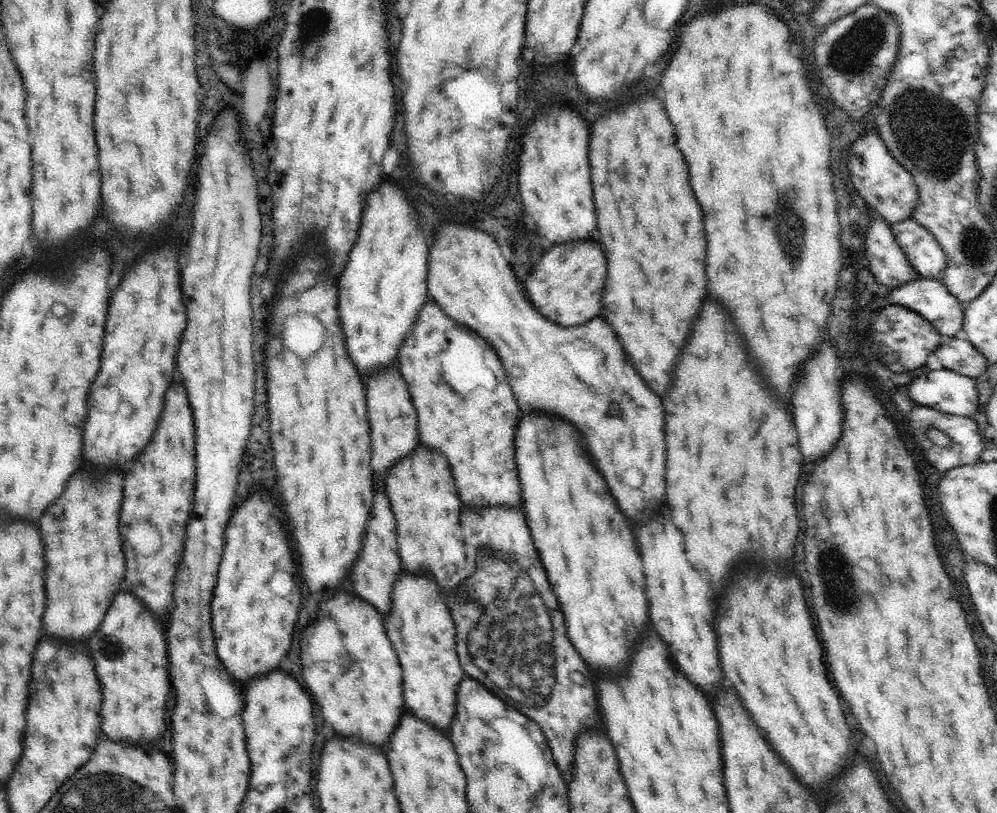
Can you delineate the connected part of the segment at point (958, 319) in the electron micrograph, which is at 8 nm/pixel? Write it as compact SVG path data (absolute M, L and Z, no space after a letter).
M925 279L910 281L897 289L890 289L887 296L892 298L892 305L902 305L920 313L945 339L962 337L962 325L964 324L965 312L962 311L962 304L949 291L940 279Z

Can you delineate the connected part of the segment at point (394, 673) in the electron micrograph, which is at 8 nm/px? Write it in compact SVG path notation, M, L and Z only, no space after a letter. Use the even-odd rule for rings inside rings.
M338 590L318 606L316 622L310 622L300 640L300 662L312 698L322 706L322 716L342 736L384 748L402 712L402 670L396 652L382 626L382 614L372 604L350 592ZM314 652L320 652L314 662Z

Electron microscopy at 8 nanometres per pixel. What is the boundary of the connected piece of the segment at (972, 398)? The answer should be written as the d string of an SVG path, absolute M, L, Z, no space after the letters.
M948 369L929 371L915 378L910 384L910 396L920 407L968 418L980 406L976 379Z

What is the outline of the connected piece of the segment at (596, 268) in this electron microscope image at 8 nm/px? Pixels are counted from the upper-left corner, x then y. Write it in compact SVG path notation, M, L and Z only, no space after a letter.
M572 240L550 248L524 282L526 296L540 314L562 326L580 326L600 314L606 280L606 256L596 240Z

